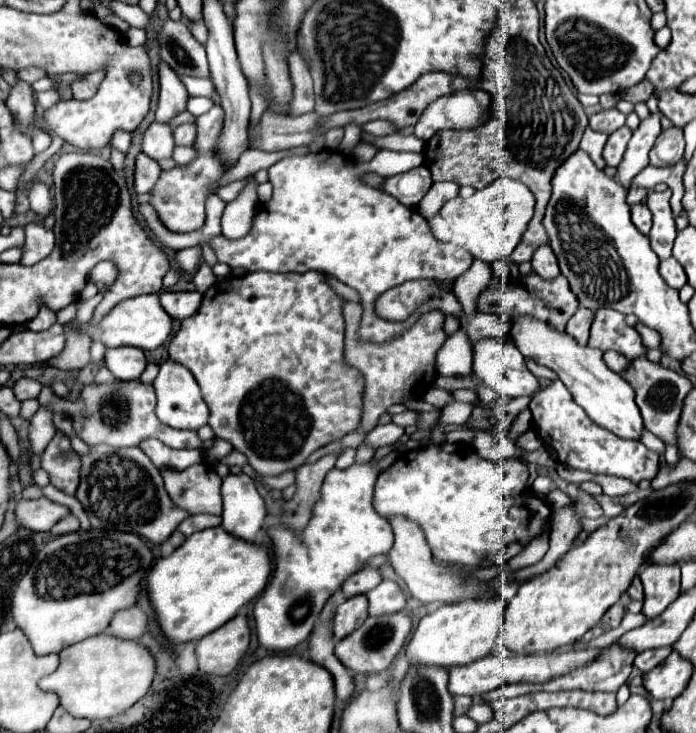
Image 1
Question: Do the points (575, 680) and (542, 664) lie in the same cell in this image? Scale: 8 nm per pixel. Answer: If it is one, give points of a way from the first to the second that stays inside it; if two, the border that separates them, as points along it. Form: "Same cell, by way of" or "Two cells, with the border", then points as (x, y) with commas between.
Two cells, with the border (481, 698), (486, 693), (491, 693), (503, 686), (516, 683), (548, 682), (562, 675), (572, 673), (576, 669), (587, 667), (605, 653), (606, 647)

